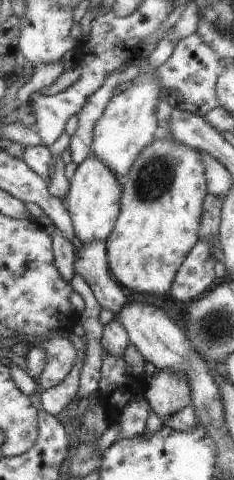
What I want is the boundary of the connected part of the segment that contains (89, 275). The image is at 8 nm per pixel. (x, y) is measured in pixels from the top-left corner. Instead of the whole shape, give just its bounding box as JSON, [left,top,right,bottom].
[74,240,134,315]

